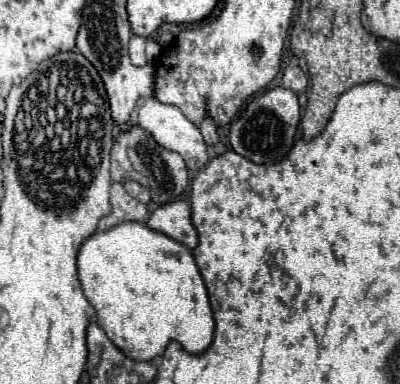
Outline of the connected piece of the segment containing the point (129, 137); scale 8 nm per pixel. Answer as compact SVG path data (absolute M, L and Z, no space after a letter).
M134 125L130 131L124 131L118 135L118 139L112 147L112 153L110 153L110 163L112 163L112 167L110 167L112 181L116 181L116 183L138 181L138 183L142 183L144 187L154 191L154 203L158 203L158 205L180 199L180 195L184 193L184 189L188 185L188 169L184 165L184 159L174 151L162 149L138 125Z

